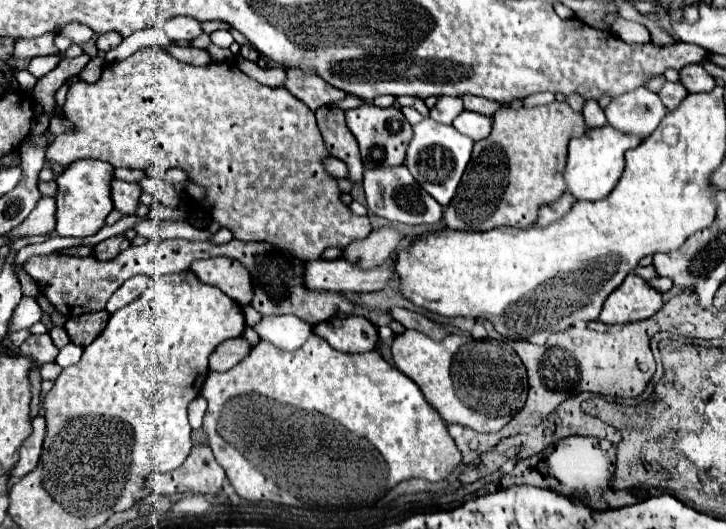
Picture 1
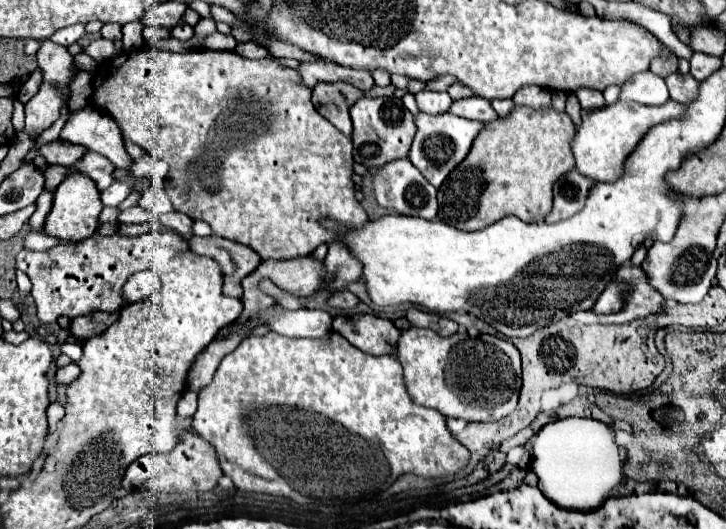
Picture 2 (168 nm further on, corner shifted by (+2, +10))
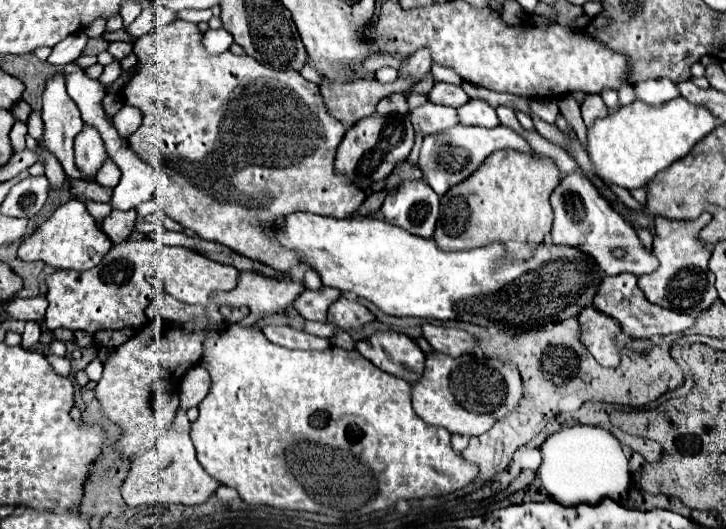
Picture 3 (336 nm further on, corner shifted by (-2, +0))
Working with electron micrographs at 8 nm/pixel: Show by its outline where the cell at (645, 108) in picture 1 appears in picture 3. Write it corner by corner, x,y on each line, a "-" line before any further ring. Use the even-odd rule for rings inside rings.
645,80
641,84
635,84
637,100
643,100
647,104
663,104
679,96
679,88
671,80

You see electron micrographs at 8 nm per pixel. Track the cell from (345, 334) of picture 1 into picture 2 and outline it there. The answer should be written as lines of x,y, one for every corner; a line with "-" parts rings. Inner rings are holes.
375,314
335,316
333,330
341,334
349,344
367,354
393,354
399,338
399,330
393,322

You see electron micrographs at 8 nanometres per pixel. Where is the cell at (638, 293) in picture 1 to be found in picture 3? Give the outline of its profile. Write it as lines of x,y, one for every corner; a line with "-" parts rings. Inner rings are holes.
583,308
577,316
579,320
579,340
583,346
595,356
601,366
615,366
619,364
619,342
617,334
621,334
621,326
617,320
603,316
595,308

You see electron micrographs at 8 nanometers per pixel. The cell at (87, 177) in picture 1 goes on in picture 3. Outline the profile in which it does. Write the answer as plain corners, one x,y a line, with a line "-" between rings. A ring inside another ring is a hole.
69,200
59,206
51,218
47,218
33,234
29,234
19,246
21,260
41,260
57,270
89,270
95,268
101,258
111,250
111,240
99,230
95,218
87,212
81,200

